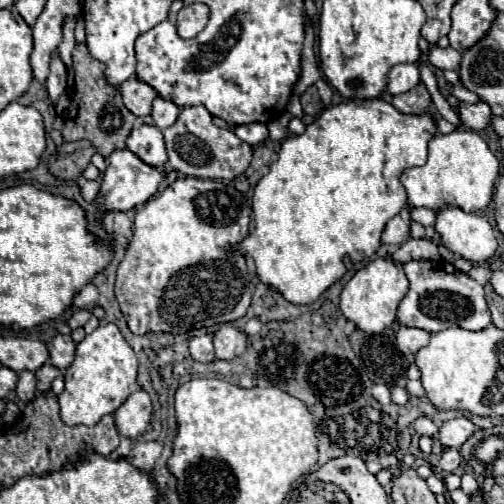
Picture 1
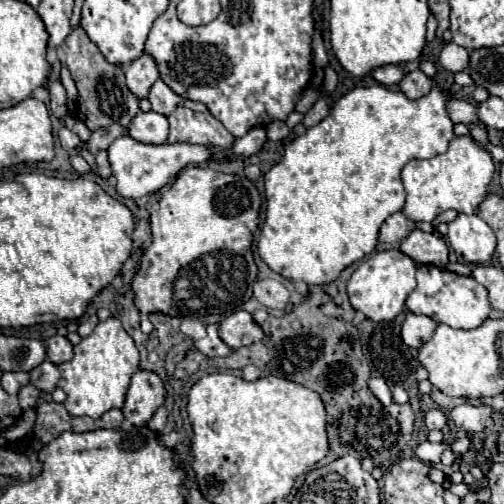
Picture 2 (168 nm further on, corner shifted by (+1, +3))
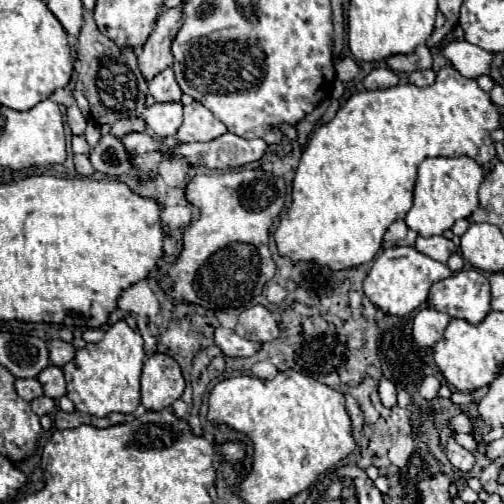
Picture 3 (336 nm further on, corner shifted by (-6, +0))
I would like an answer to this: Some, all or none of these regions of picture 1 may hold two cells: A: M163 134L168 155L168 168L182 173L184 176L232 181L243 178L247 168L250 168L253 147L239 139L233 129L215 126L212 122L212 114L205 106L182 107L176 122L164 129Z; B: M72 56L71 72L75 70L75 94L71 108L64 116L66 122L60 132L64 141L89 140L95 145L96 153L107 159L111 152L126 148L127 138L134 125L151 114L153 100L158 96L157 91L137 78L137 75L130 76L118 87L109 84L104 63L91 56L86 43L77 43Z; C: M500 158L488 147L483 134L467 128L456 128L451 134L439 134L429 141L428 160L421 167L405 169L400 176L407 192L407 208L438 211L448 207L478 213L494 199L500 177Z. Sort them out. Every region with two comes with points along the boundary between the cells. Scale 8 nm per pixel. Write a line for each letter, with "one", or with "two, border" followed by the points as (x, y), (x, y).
A: one
B: two, border (118, 86), (124, 105), (139, 121)
C: one

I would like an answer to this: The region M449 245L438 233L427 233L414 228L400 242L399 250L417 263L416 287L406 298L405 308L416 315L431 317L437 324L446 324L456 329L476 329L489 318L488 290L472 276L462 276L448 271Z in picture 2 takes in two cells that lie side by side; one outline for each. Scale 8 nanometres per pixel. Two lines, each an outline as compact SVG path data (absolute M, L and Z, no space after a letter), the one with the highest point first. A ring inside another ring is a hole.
M414 228L399 246L399 250L417 265L444 268L449 262L449 248L448 242L438 233L427 233L419 228Z
M417 265L416 287L406 298L405 308L416 315L431 317L437 324L446 324L456 329L476 329L489 318L488 290L472 276L462 276L436 265Z

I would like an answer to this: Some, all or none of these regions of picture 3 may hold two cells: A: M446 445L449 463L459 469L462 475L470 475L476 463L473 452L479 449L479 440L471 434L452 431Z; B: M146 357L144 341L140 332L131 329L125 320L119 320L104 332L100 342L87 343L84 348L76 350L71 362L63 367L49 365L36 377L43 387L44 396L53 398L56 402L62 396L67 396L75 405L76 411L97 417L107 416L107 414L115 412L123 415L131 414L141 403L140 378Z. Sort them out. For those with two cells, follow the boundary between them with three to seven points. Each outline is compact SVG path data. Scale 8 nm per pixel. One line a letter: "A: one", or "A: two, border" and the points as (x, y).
A: two, border (456, 433), (456, 441), (472, 453)
B: two, border (62, 367), (65, 381), (66, 395)

